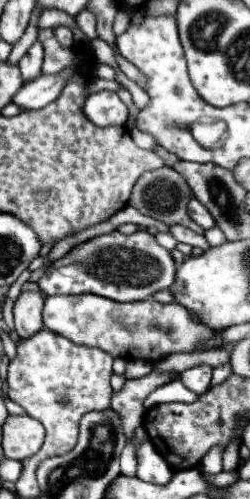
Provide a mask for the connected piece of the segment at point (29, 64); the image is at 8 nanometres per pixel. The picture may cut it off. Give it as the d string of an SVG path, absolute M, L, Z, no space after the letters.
M36 39L32 43L32 47L28 49L28 53L20 59L20 65L18 65L24 81L30 81L30 79L34 79L34 77L40 75L42 59L44 59L44 49L42 49L42 43Z

